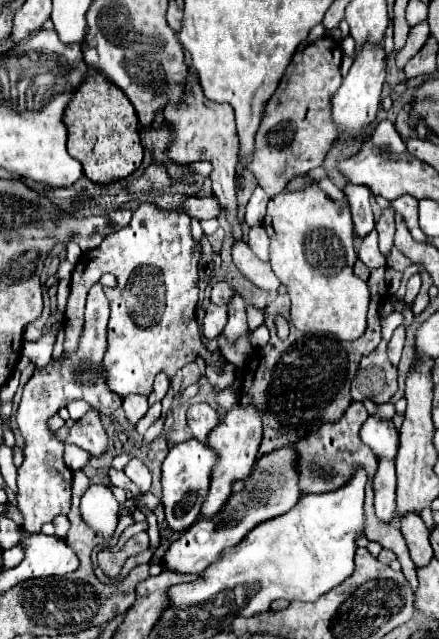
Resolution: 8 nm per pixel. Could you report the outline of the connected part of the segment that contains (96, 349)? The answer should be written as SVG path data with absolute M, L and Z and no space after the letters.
M104 274L88 292L88 318L86 330L82 334L78 350L64 358L54 360L42 370L34 370L34 376L28 380L22 392L22 402L18 406L16 422L24 438L24 462L18 468L18 492L16 492L16 508L24 516L26 532L40 532L42 524L52 522L60 514L68 514L70 510L70 488L72 488L72 470L64 462L64 442L48 428L48 420L68 402L86 400L100 414L112 414L122 406L122 398L106 388L102 356L106 352L106 324L110 314L110 300L104 294L104 286L116 286L116 278L112 274Z

